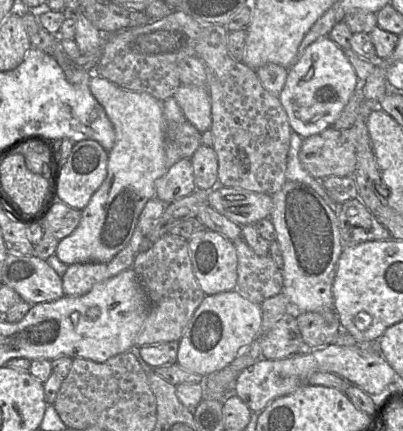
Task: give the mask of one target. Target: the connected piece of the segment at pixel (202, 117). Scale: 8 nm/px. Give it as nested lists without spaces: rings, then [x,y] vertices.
[[[182,84],[173,96],[186,119],[203,133],[211,129],[211,99],[207,86]]]

